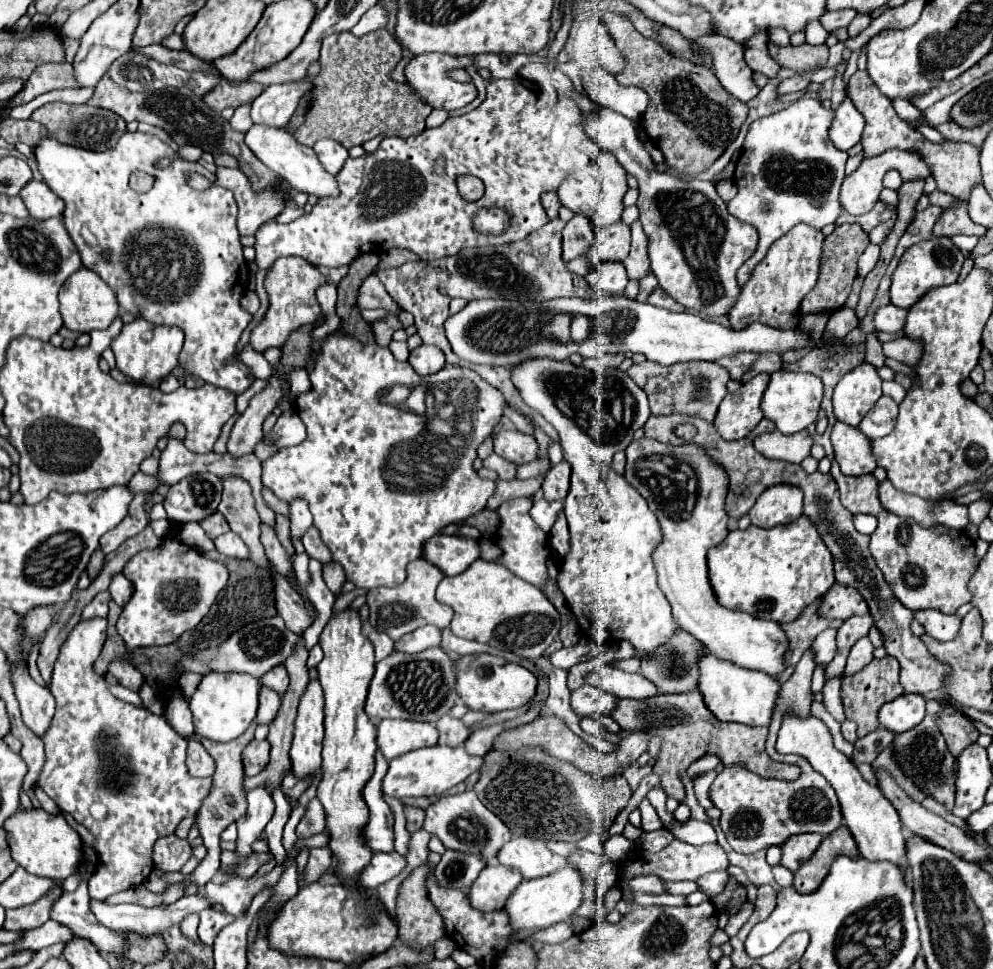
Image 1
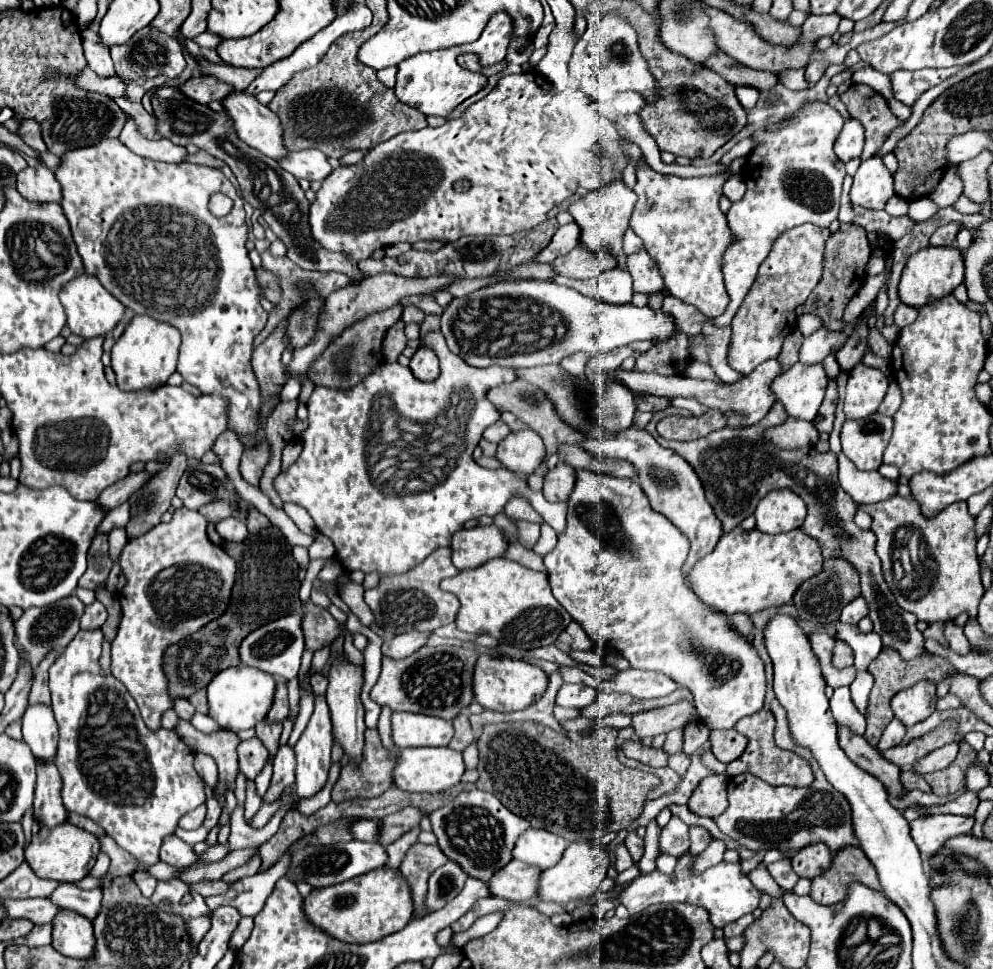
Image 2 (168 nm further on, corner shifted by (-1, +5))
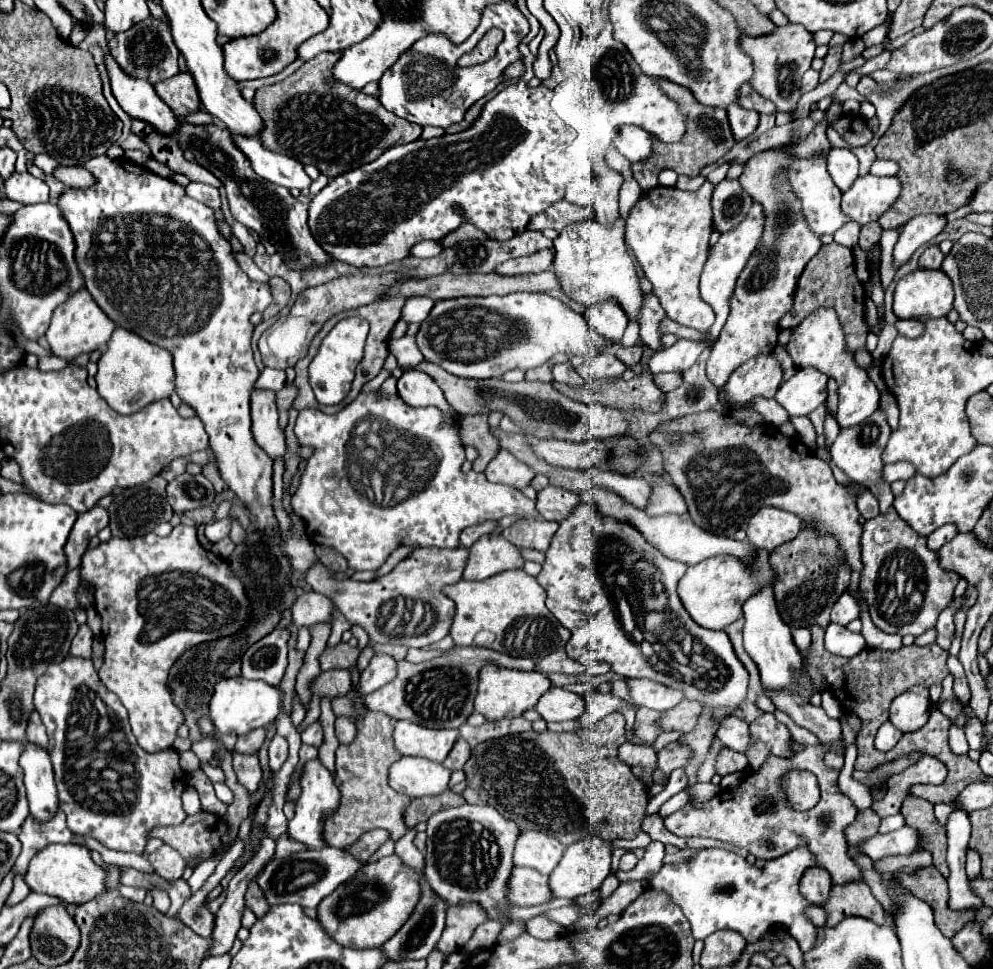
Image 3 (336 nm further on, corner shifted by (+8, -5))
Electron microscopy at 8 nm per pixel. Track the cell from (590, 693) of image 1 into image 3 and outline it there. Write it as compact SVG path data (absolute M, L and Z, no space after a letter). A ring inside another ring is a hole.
M552 687L534 707L544 721L568 721L584 713L584 699L572 691Z

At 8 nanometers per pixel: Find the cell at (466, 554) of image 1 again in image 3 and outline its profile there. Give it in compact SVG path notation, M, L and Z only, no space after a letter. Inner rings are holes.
M500 533L482 535L470 549L464 579L488 579L496 573L518 569L524 565L518 547L508 543Z

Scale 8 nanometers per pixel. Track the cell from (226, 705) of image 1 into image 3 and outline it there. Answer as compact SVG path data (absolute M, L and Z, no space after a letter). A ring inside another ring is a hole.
M238 675L238 677L222 679L220 683L216 683L214 695L210 699L208 715L216 727L216 733L242 735L242 733L248 733L252 729L272 723L274 717L278 715L278 711L280 711L280 693L276 687L272 687L264 681L250 681L250 679L244 679L242 675Z

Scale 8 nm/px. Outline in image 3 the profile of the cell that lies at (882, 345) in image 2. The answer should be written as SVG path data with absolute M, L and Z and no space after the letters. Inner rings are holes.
M840 243L822 245L818 255L804 269L804 273L800 277L800 283L798 283L798 289L796 289L796 305L792 307L792 311L788 311L780 319L780 327L782 329L786 329L786 327L794 329L812 311L822 309L822 307L834 309L838 319L840 319L842 331L844 331L846 349L856 353L860 349L866 349L868 327L864 323L864 299L866 299L866 289L856 277L856 261L854 261L852 249L848 249L848 247L840 245Z

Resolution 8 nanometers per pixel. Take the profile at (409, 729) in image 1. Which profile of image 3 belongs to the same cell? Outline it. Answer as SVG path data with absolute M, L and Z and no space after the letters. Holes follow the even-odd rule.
M396 721L392 739L400 755L442 763L458 739L458 729L428 729L412 721Z

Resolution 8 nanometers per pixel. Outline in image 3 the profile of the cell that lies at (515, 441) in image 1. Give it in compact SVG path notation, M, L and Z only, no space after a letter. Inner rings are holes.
M500 449L498 455L488 463L484 475L488 477L488 481L492 483L502 483L502 485L510 485L516 489L524 489L530 485L530 481L534 479L534 471L518 461L510 451ZM508 481L518 481L518 483L508 483ZM522 481L522 483L520 483Z

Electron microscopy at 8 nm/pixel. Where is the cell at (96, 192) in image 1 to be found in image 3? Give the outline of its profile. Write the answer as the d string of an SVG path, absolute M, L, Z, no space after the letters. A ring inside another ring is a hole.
M108 155L94 157L82 163L82 167L94 177L94 185L84 189L66 187L56 199L56 205L74 235L76 265L84 275L86 291L118 327L134 331L172 353L176 393L202 419L222 479L256 517L258 531L276 529L278 523L272 511L272 459L258 447L250 429L250 389L258 379L258 367L250 347L254 331L250 315L270 305L268 283L252 281L240 269L230 243L218 231L214 209L188 197L184 185L126 159L110 159Z

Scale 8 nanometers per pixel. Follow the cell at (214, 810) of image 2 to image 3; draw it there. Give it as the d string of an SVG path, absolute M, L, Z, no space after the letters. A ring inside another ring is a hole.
M187 787L182 794L182 804L188 815L194 815L202 810L198 793L192 787Z

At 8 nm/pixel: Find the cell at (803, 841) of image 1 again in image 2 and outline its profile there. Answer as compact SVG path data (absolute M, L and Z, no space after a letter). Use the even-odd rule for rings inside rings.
M815 843L815 845L809 845L807 849L801 849L799 853L795 853L793 869L799 877L813 879L813 877L817 877L817 873L823 873L825 869L829 869L831 859L833 859L833 853L827 849L827 845Z

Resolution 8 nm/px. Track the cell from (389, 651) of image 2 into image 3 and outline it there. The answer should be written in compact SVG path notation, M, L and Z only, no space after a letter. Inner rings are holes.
M376 653L370 659L370 665L362 671L362 679L360 679L360 691L366 695L370 691L380 689L384 683L392 681L396 677L396 661L394 657L386 655L386 653Z

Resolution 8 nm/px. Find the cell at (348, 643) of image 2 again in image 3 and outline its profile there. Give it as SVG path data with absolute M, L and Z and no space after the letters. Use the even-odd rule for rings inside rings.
M337 717L335 721L335 733L340 744L350 744L356 737L355 722L350 717Z

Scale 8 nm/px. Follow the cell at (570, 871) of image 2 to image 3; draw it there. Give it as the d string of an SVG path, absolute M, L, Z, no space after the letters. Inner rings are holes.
M588 837L582 839L570 847L566 847L564 857L560 859L558 867L550 873L548 877L548 887L552 897L564 897L570 901L576 901L578 897L596 891L602 881L608 877L610 873L610 847L606 841L602 841L600 837Z

